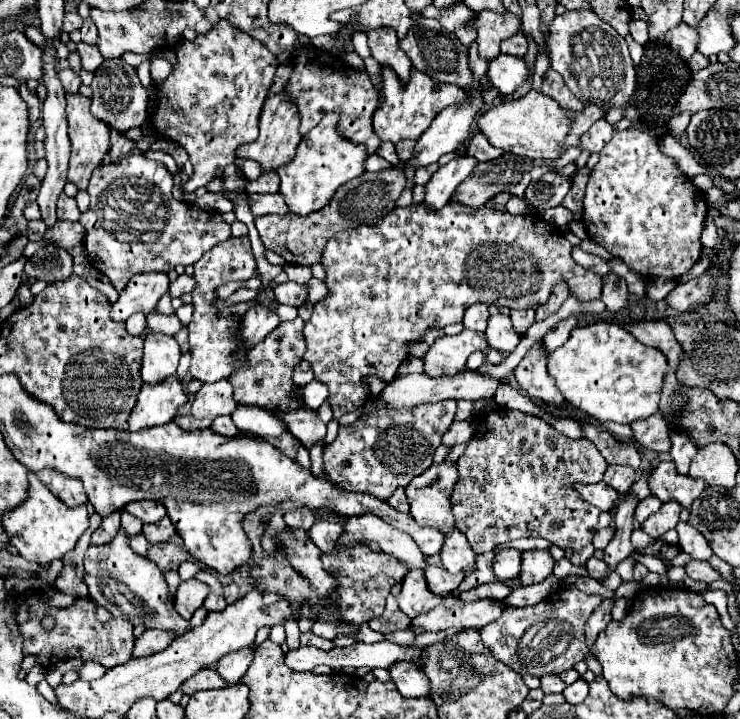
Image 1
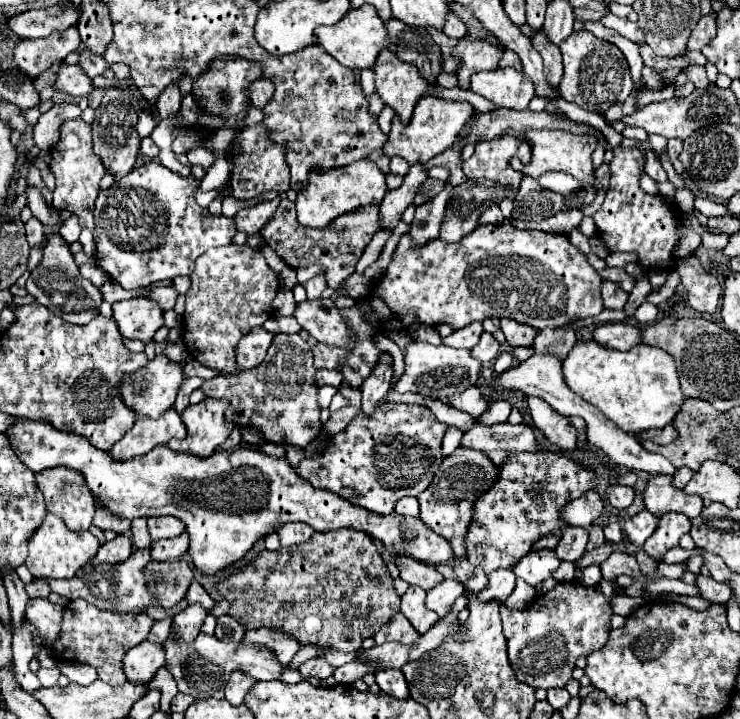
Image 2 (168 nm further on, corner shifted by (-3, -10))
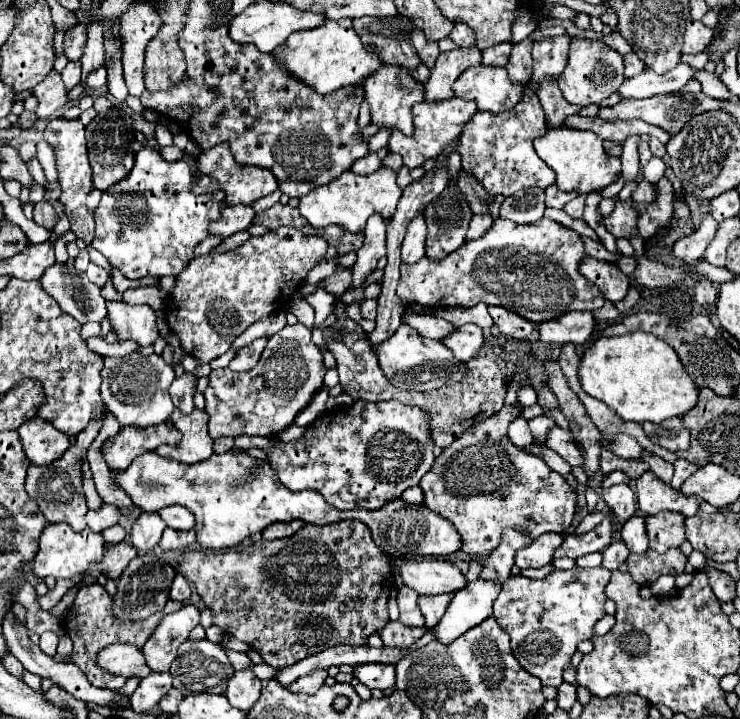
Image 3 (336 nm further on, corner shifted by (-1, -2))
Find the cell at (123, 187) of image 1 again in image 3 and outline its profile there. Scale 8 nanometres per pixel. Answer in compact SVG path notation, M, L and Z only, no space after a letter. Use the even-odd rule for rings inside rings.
M144 146L136 152L136 162L130 174L102 192L102 200L94 212L96 232L92 246L108 258L126 278L142 276L176 276L194 256L194 246L210 234L210 222L218 222L222 210L222 190L210 178L198 178L186 160L166 162L158 150Z

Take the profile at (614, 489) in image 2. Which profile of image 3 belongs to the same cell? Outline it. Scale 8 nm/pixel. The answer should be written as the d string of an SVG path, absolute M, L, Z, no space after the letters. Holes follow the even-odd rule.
M616 484L616 486L604 488L602 496L604 496L604 502L610 506L612 514L620 522L626 522L630 516L634 516L636 500L634 500L634 492L630 484Z

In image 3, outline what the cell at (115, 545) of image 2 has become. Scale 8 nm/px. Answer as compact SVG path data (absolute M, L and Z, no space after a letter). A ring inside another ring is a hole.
M118 542L118 544L106 544L106 554L102 558L102 562L94 564L94 570L102 570L106 572L110 578L120 578L120 574L124 572L124 568L128 566L128 562L136 556L136 548L128 542Z

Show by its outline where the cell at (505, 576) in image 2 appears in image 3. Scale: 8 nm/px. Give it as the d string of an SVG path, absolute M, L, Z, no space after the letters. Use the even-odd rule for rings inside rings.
M476 580L458 590L446 608L446 614L434 628L434 636L448 644L466 630L474 628L492 614L492 604L498 596L498 582Z

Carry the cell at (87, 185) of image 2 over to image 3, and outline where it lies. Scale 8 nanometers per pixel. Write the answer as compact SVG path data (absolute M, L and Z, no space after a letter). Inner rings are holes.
M66 118L50 120L50 124L44 130L44 140L52 146L52 150L56 154L58 182L62 186L60 202L64 204L66 214L70 218L70 228L76 232L78 238L82 238L86 244L90 244L94 238L94 214L86 208L86 196L92 190L92 168L88 162L84 124L80 118L78 120L66 120Z

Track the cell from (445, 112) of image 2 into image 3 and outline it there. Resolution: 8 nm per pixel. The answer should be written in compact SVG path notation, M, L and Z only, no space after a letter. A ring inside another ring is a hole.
M448 98L442 102L418 102L412 106L412 116L414 116L414 134L406 136L400 130L392 130L390 136L390 152L396 152L402 156L404 166L408 168L416 168L422 166L424 160L430 160L434 156L438 156L442 152L442 148L454 140L460 132L464 122L470 122L470 118L476 114L476 106L474 102L466 102L460 98Z

